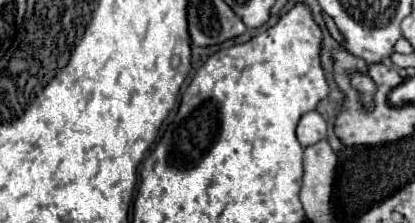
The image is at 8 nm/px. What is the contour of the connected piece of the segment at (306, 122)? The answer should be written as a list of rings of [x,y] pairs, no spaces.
[[[309,111],[301,117],[297,127],[297,139],[303,147],[313,145],[321,139],[327,139],[327,123],[317,111]]]

